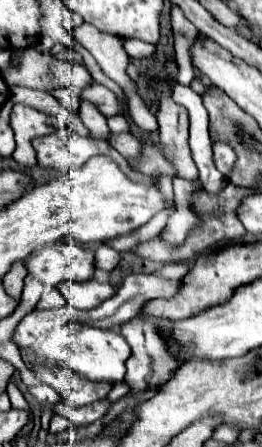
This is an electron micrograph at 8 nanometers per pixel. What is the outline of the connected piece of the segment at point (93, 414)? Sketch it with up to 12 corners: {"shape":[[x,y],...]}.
{"shape":[[107,398],[83,408],[63,403],[54,405],[55,414],[75,427],[93,424],[109,412]]}

